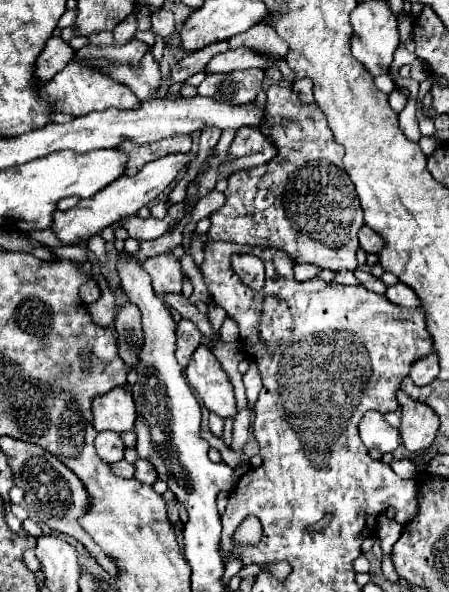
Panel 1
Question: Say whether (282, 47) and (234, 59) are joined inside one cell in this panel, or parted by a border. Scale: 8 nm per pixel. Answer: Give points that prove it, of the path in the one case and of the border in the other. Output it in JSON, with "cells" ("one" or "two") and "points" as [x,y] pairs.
{"cells":"two","points":[[229,49],[247,48],[250,50],[255,50],[258,54],[263,54],[265,55],[265,57],[269,58],[270,66]]}

